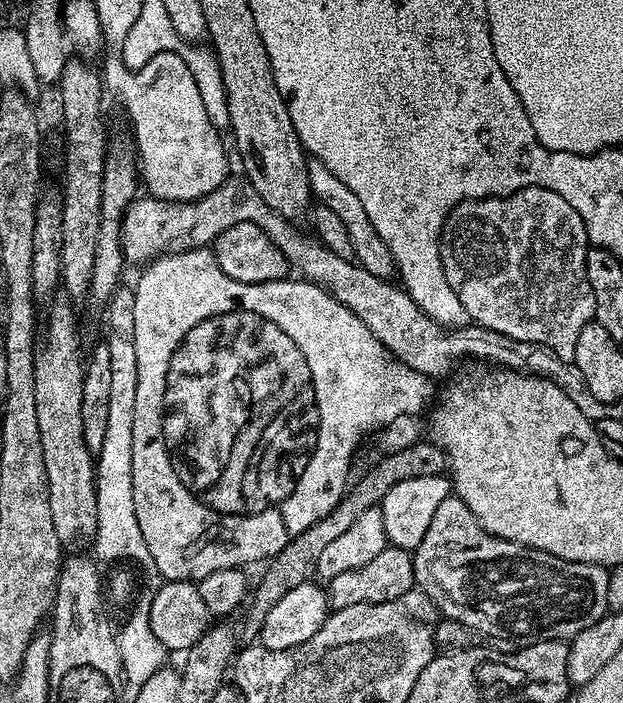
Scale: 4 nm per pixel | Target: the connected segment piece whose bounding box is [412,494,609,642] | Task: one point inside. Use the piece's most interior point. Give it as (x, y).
(509, 591)

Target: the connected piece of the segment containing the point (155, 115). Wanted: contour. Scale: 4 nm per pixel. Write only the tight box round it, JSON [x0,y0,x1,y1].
[102,51,230,204]

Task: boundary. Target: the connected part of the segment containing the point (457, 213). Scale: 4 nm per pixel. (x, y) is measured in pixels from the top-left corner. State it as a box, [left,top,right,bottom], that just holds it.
[439,188,596,362]

